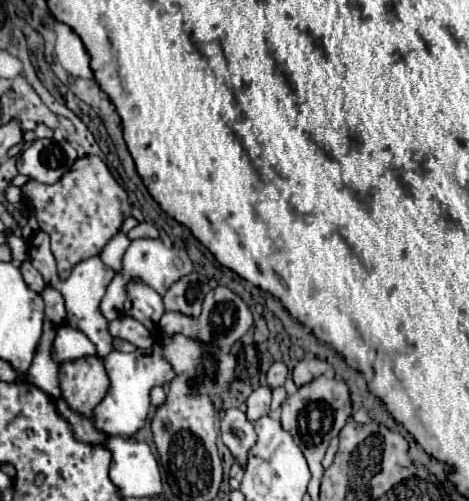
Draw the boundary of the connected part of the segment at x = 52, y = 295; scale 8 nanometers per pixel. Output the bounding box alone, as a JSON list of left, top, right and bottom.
[41,287,65,325]

